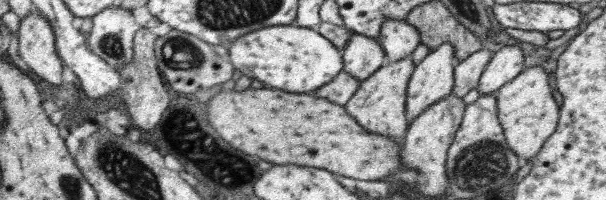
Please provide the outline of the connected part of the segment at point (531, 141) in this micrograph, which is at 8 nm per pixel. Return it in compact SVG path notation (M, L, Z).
M539 64L525 68L511 81L495 90L493 96L495 96L499 124L503 128L507 146L511 148L513 153L517 154L517 157L533 160L539 148L555 131L558 122L559 108L551 94L547 73Z

